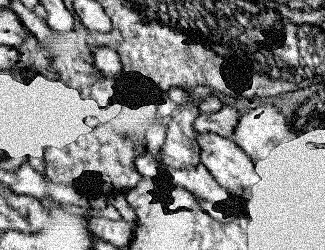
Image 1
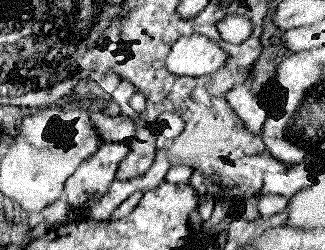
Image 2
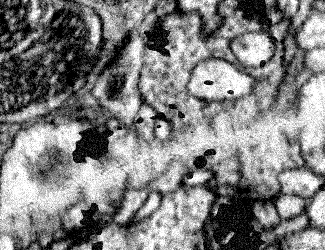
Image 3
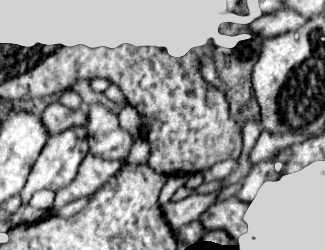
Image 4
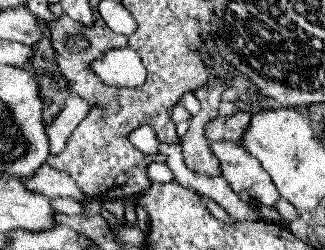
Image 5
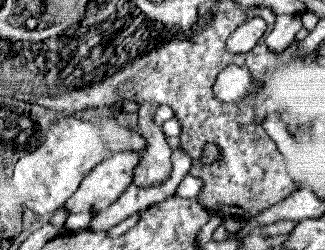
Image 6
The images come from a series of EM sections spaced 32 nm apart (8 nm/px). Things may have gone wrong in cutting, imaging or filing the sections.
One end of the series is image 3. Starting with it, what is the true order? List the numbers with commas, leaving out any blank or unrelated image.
3, 2, 5, 6, 1, 4

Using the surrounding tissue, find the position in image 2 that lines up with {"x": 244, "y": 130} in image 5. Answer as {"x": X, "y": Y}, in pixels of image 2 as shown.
{"x": 91, "y": 132}

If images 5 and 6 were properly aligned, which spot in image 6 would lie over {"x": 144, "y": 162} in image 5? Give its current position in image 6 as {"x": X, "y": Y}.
{"x": 208, "y": 178}

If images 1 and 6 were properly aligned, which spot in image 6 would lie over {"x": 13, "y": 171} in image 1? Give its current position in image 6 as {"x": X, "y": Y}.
{"x": 320, "y": 195}

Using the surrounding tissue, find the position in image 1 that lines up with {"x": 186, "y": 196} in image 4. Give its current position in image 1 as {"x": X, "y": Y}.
{"x": 109, "y": 216}

